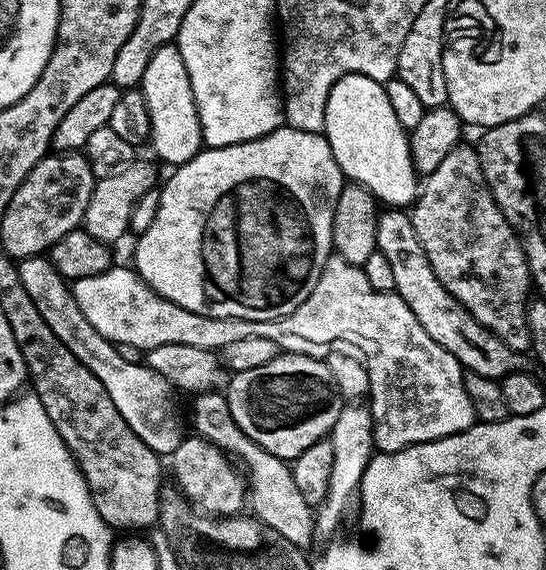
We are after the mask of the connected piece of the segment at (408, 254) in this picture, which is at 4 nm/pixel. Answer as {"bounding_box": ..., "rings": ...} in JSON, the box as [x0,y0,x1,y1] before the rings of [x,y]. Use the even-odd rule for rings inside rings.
{"bounding_box":[376,208,525,380],"rings":[[[388,208],[377,217],[376,249],[390,260],[395,293],[400,294],[410,312],[418,316],[418,324],[430,332],[430,340],[442,344],[442,348],[457,358],[467,373],[499,380],[515,370],[525,369],[525,355],[521,351],[511,350],[502,339],[478,324],[478,320],[474,320],[474,316],[470,316],[470,312],[466,312],[466,308],[462,308],[462,304],[442,288],[434,276],[434,268],[430,268],[430,260],[426,260],[426,252],[422,252],[422,244],[418,244],[418,232],[414,232],[412,216],[407,209]]]}

